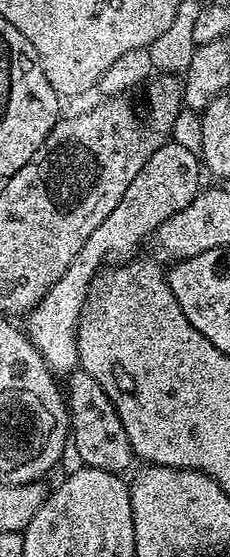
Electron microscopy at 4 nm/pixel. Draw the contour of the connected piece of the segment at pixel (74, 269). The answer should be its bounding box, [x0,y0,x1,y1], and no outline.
[26,141,202,376]

